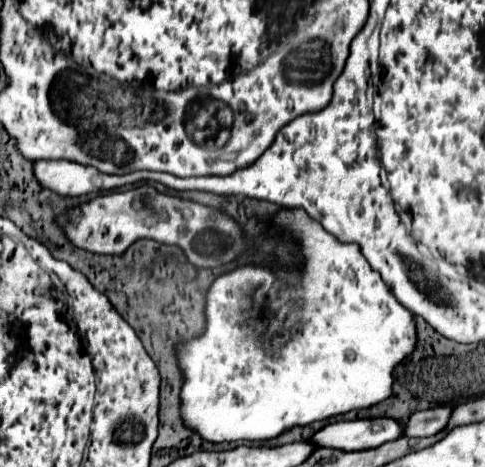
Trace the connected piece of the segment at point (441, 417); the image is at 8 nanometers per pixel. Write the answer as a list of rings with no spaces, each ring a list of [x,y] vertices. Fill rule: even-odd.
[[[435,407],[413,413],[407,421],[403,421],[403,437],[431,437],[447,425],[449,415],[451,407]]]

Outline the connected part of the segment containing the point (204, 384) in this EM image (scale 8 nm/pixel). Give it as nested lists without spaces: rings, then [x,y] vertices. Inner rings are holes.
[[[283,209],[281,213],[275,215],[273,223],[285,231],[295,233],[301,239],[301,251],[303,251],[303,269],[287,269],[285,267],[267,267],[241,265],[231,270],[231,273],[225,273],[221,277],[215,279],[215,283],[211,285],[209,293],[207,293],[207,331],[181,345],[179,349],[179,365],[183,369],[185,375],[185,383],[181,389],[181,405],[183,405],[183,421],[187,421],[187,425],[191,425],[191,429],[197,429],[197,433],[205,439],[205,441],[213,441],[213,443],[223,443],[223,441],[265,441],[265,439],[273,439],[277,435],[281,435],[285,429],[291,429],[295,425],[309,425],[315,421],[323,421],[329,419],[333,415],[341,415],[353,409],[365,409],[371,407],[383,399],[387,399],[391,395],[391,385],[393,385],[393,367],[407,357],[407,353],[411,353],[411,349],[415,349],[415,323],[411,313],[393,297],[393,293],[389,291],[389,285],[381,279],[381,275],[377,271],[373,271],[367,263],[367,259],[361,257],[359,247],[355,243],[341,243],[337,237],[333,237],[331,233],[327,233],[317,221],[311,221],[311,217],[307,217],[307,213],[303,211],[295,211],[295,209]],[[261,299],[267,299],[267,305],[261,307],[259,313],[253,313],[253,305]],[[267,333],[273,333],[273,337],[269,339],[269,347],[265,347],[265,339]]]

